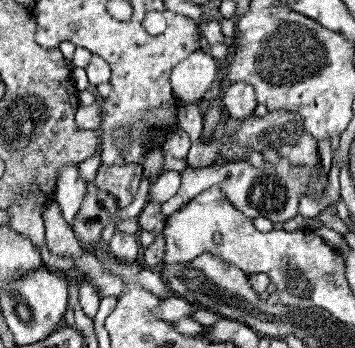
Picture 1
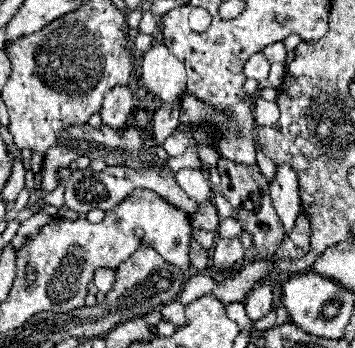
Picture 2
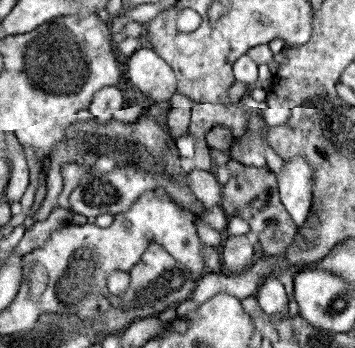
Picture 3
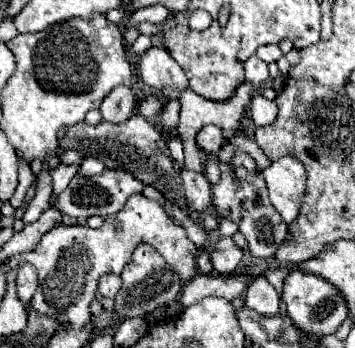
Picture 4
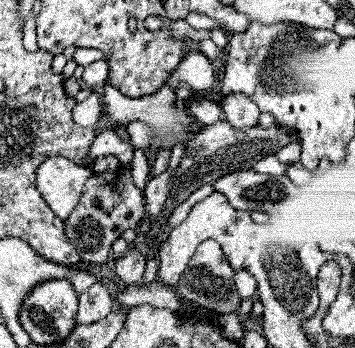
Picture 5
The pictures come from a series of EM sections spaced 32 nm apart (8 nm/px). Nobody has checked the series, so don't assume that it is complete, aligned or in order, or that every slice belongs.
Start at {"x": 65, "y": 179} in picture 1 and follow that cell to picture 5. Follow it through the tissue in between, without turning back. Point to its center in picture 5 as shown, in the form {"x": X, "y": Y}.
{"x": 58, "y": 179}

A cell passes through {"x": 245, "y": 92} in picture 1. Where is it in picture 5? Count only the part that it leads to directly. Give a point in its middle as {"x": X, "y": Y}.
{"x": 241, "y": 113}

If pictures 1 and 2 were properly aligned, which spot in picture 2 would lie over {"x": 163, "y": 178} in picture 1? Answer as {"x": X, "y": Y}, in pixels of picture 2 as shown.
{"x": 195, "y": 175}

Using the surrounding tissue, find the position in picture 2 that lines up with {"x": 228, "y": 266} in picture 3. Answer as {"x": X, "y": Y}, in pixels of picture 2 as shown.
{"x": 217, "y": 270}

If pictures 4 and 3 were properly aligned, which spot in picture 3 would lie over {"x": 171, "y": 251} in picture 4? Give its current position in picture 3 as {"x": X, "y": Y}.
{"x": 181, "y": 250}

